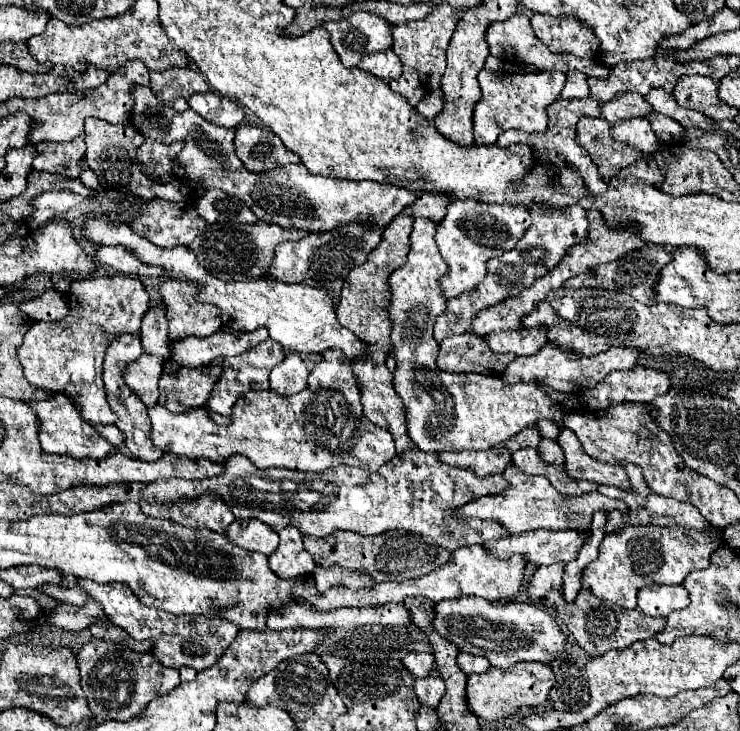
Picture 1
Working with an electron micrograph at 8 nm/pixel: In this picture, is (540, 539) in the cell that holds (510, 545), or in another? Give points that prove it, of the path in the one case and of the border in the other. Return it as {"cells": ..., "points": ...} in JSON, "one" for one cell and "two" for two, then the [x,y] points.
{"cells":"one","points":[[525,539]]}

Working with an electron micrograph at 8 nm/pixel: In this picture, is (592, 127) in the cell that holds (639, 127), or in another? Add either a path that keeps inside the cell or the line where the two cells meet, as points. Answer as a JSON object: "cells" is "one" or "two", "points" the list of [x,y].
{"cells":"two","points":[[612,125],[611,136],[615,140],[621,141],[623,144],[628,144],[629,146],[633,146],[633,148],[638,148],[642,152],[642,155]]}

